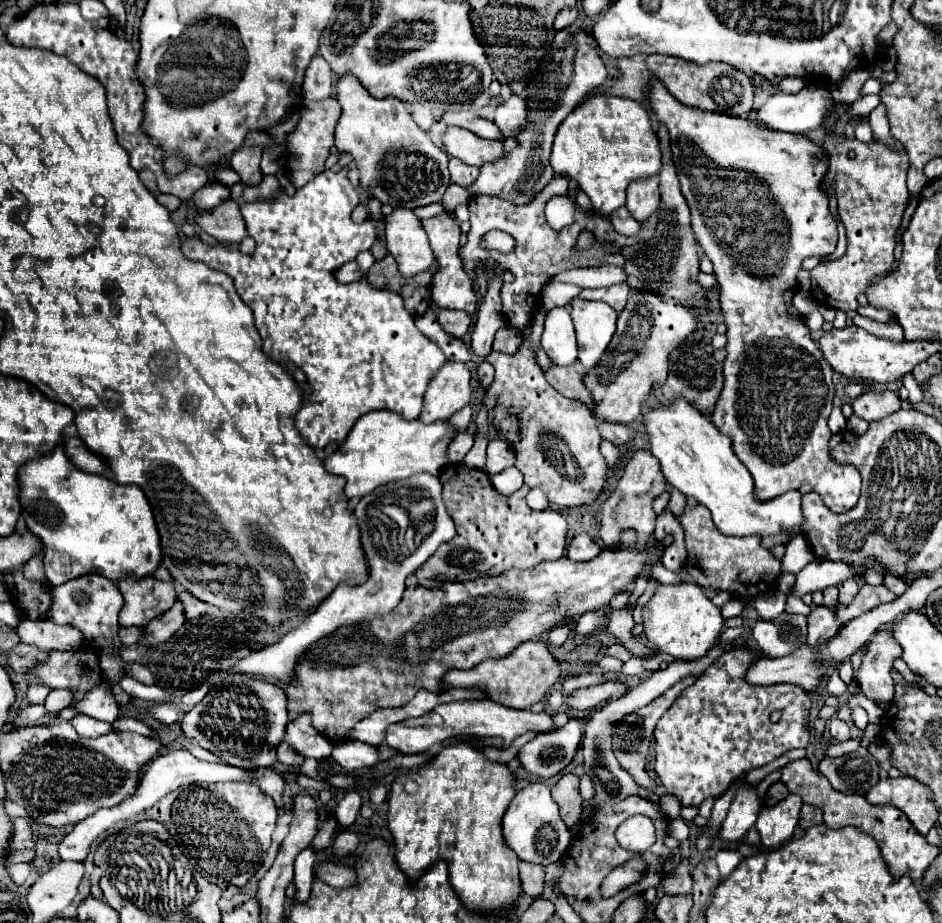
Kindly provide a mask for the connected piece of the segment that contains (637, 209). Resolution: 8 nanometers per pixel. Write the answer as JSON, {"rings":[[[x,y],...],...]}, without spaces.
{"rings":[[[635,179],[627,187],[627,205],[633,219],[643,223],[651,213],[659,209],[659,179]]]}

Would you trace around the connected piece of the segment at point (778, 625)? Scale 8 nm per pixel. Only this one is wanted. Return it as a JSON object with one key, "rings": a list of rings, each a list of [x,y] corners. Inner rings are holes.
{"rings":[[[781,613],[779,617],[765,621],[759,619],[753,627],[753,637],[759,649],[767,657],[783,657],[805,645],[807,621],[805,615]]]}

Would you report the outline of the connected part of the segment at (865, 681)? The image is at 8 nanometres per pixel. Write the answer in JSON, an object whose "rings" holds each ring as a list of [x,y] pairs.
{"rings":[[[885,627],[867,645],[867,653],[863,655],[861,667],[857,671],[857,681],[863,691],[873,701],[891,703],[895,693],[895,683],[891,679],[893,661],[901,657],[903,649],[893,639],[891,629]]]}

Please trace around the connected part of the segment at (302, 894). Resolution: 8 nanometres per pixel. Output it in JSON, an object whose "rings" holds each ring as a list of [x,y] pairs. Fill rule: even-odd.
{"rings":[[[305,849],[297,855],[295,859],[295,879],[293,879],[293,885],[295,885],[295,901],[297,903],[305,903],[309,899],[309,893],[311,893],[311,883],[313,883],[313,867],[317,863],[317,855],[311,853],[311,849]]]}

